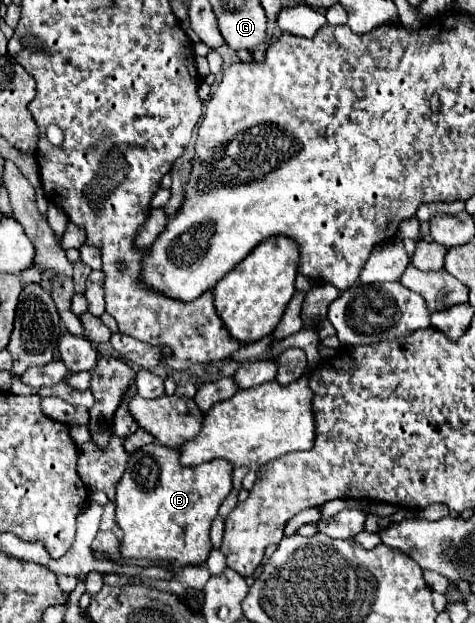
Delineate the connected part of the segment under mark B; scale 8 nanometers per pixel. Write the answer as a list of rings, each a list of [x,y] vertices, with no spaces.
[[[151,442],[135,450],[129,458],[127,470],[117,486],[117,526],[123,530],[121,540],[121,554],[125,558],[147,558],[147,560],[163,560],[163,562],[179,562],[181,566],[187,564],[201,564],[207,560],[211,552],[209,542],[209,528],[221,502],[231,492],[231,474],[233,464],[219,458],[199,466],[181,466],[179,464],[179,450],[167,448],[159,442]]]

